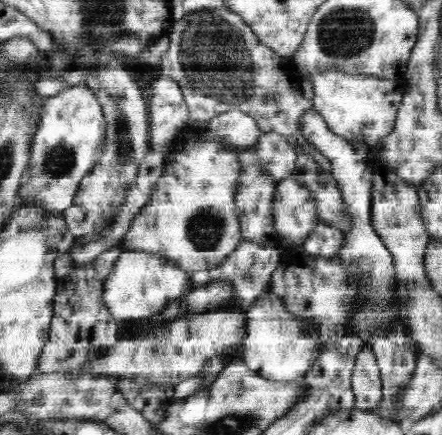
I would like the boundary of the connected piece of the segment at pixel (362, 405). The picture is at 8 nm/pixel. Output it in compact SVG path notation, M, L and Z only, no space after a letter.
M364 348L357 354L351 387L354 394L354 408L370 410L382 402L380 367L373 350Z

